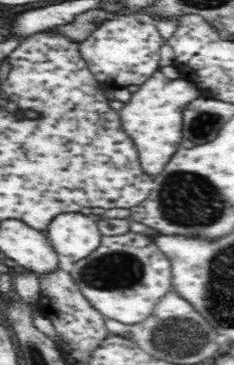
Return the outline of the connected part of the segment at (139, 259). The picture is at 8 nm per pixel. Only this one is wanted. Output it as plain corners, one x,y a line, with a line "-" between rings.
139,232
102,236
99,248
73,265
71,277
91,305
107,318
128,325
139,324
153,315
155,305
172,289
171,261
159,254
152,236

